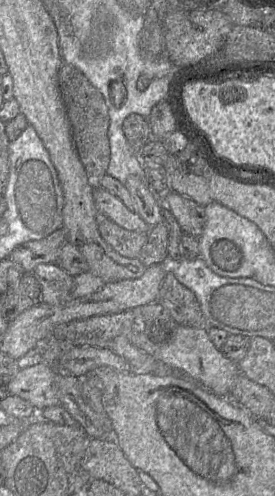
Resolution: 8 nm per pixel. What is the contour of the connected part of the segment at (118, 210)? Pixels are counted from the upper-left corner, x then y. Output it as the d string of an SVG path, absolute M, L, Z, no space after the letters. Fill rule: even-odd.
M101 187L95 188L94 203L98 213L105 215L120 227L130 231L149 233L151 227L108 190Z

